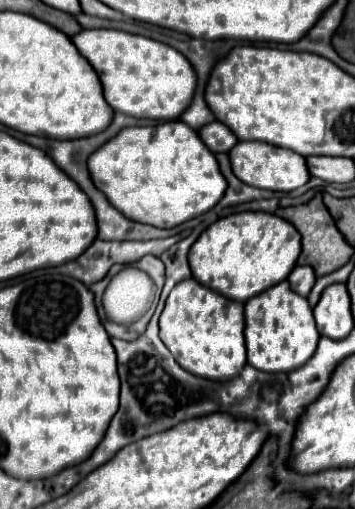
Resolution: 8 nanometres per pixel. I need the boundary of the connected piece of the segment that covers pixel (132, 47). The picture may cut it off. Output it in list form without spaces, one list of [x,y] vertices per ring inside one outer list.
[[[83,29],[71,41],[99,75],[105,101],[113,111],[139,119],[179,119],[189,107],[197,81],[195,71],[173,47],[115,29]]]

